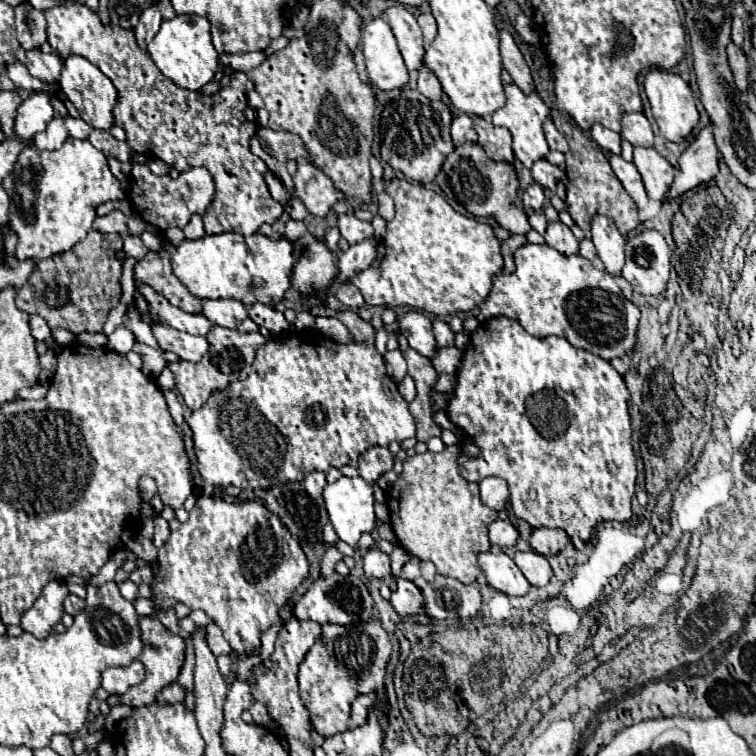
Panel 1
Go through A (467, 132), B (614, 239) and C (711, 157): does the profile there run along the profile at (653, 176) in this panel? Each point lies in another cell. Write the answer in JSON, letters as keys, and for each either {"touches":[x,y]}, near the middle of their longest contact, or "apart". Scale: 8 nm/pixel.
{"A":"apart","B":"apart","C":{"touches":[671,184]}}

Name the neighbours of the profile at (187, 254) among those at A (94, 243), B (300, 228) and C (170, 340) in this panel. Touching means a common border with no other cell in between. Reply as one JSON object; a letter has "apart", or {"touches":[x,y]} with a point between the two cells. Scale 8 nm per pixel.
{"A":"apart","B":{"touches":[289,240]},"C":"apart"}

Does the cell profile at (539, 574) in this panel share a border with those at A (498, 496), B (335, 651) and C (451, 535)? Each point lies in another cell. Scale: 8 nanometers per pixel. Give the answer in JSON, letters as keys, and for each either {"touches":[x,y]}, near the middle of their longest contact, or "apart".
{"A":"apart","B":"apart","C":"apart"}

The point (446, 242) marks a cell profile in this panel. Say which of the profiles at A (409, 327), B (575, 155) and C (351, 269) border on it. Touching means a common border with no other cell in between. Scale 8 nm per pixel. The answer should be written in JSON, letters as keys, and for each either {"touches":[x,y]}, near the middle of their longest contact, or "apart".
{"A":{"touches":[422,312]},"B":"apart","C":{"touches":[371,264]}}

